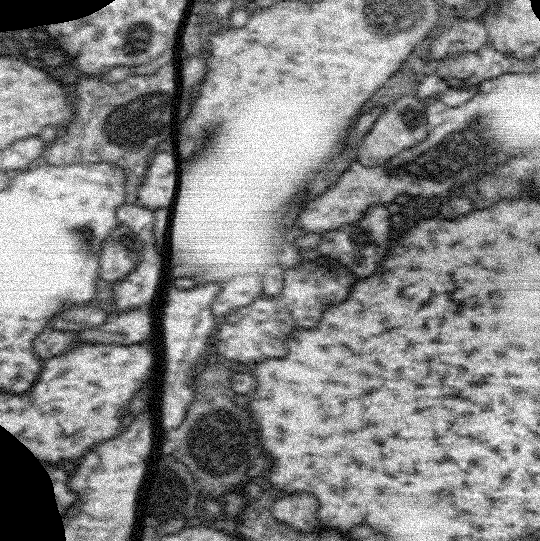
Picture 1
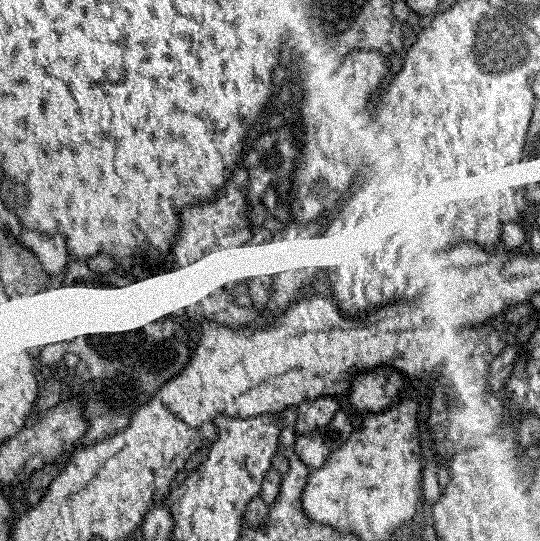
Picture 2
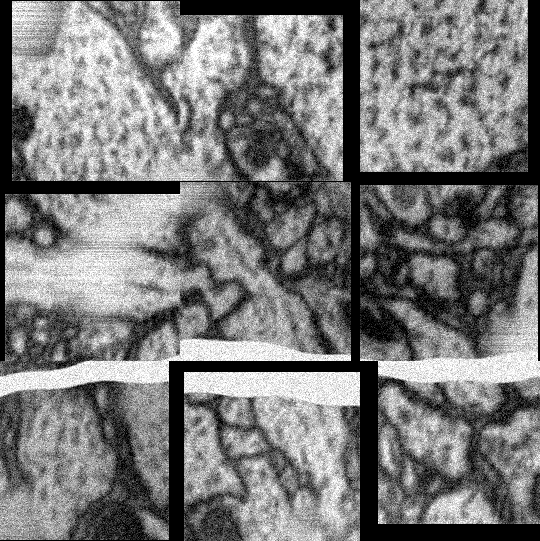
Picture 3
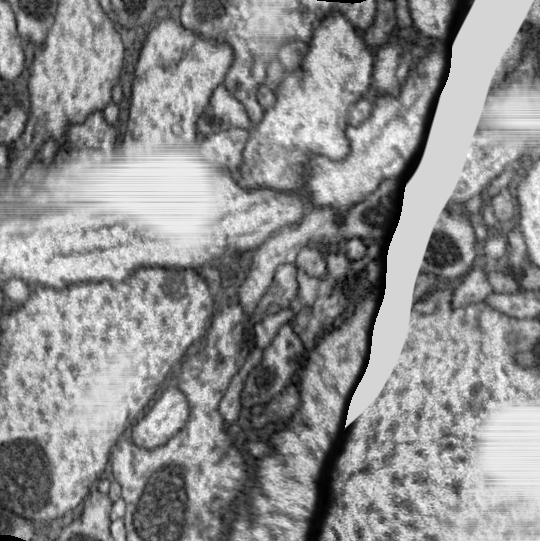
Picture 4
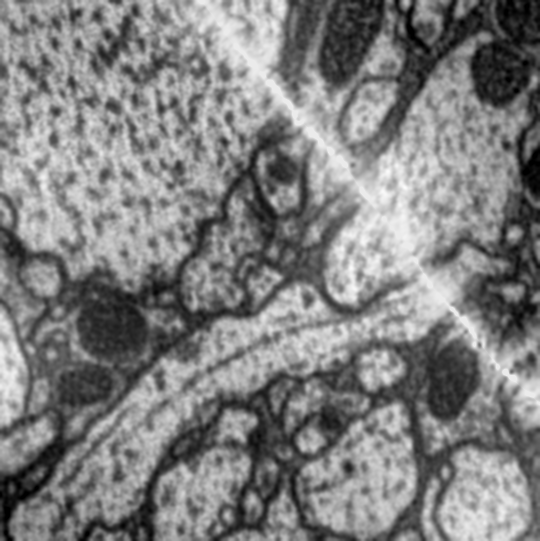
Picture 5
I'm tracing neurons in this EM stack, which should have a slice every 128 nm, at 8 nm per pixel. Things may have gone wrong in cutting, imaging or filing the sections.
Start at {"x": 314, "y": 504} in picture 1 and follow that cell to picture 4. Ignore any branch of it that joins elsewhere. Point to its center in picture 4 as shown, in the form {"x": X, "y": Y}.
{"x": 474, "y": 288}

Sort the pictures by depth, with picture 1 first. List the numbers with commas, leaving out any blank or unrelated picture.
1, 5, 2, 4, 3

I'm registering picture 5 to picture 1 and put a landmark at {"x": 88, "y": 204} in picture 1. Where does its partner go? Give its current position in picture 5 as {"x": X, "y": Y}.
{"x": 377, "y": 452}

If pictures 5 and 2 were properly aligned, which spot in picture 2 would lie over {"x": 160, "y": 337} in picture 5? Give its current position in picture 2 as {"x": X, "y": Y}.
{"x": 164, "y": 356}

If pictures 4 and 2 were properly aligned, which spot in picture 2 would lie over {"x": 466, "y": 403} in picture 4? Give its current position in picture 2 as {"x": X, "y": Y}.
{"x": 66, "y": 131}

